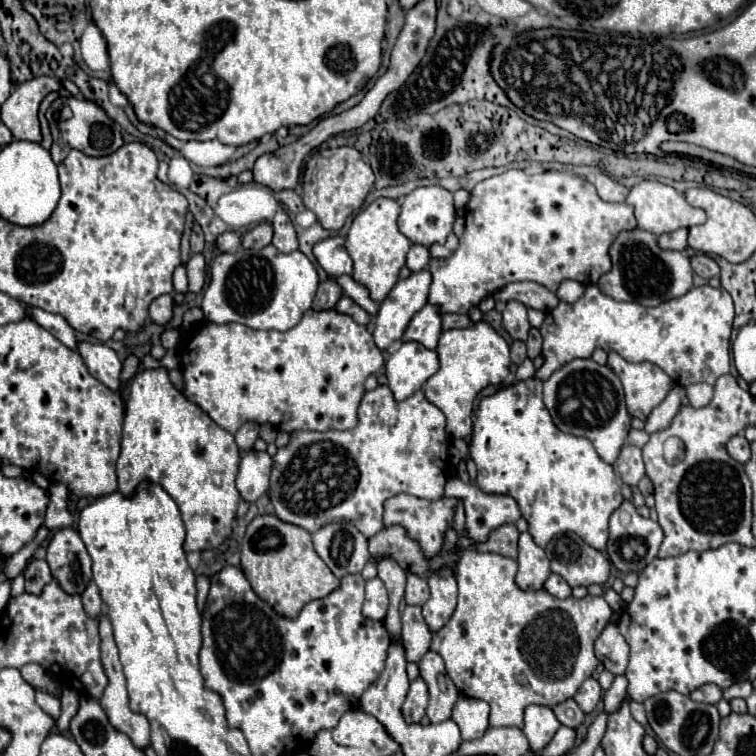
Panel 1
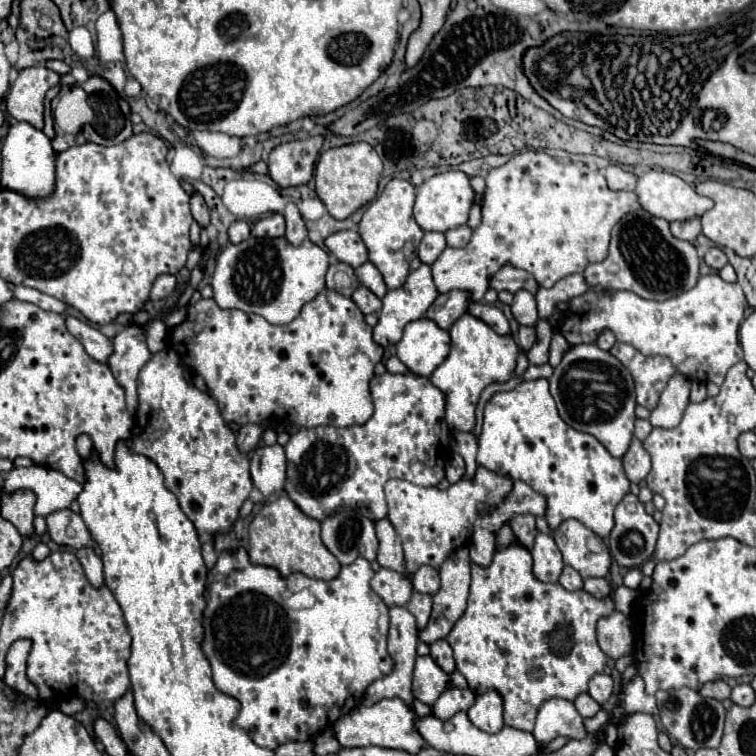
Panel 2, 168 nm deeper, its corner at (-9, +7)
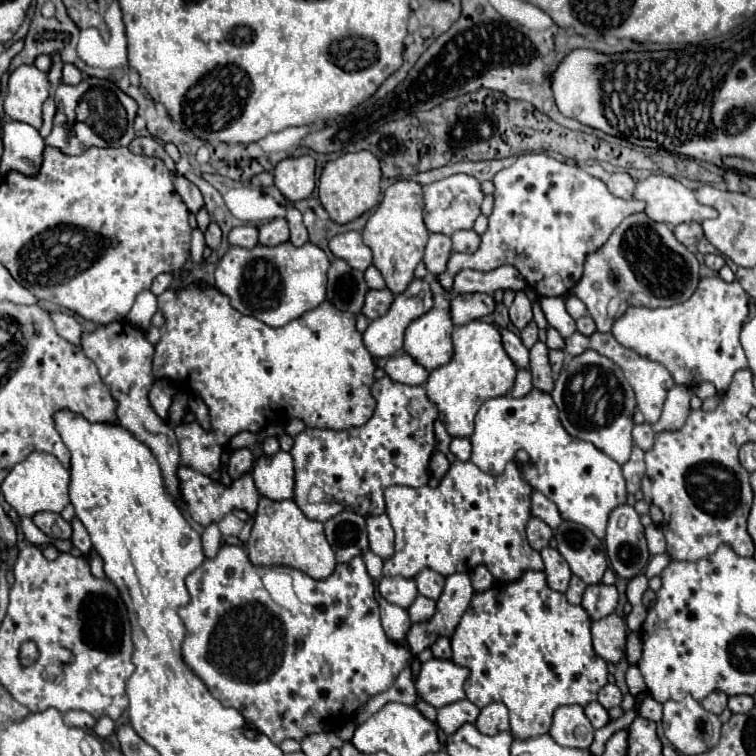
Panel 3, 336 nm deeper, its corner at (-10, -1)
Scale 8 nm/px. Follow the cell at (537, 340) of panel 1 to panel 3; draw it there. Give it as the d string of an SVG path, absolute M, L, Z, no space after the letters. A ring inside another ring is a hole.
M538 341L532 349L530 349L530 373L532 373L532 383L534 387L542 389L542 391L552 391L552 369L550 369L550 361L548 361L548 347L546 343Z

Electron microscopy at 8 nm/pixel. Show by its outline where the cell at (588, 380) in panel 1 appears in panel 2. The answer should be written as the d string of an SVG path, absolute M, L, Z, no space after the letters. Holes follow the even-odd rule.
M595 343L575 345L555 367L549 383L559 415L569 427L597 437L613 457L625 455L633 439L635 387L631 373L621 361L609 351L599 349Z

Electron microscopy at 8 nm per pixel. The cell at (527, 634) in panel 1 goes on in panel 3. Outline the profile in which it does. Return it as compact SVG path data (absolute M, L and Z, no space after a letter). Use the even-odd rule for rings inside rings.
M524 571L516 581L510 581L510 583L496 583L492 585L490 589L486 591L476 591L472 601L470 601L470 607L466 609L466 613L462 615L462 621L460 625L456 627L454 635L452 635L452 651L454 651L454 657L452 661L460 667L466 667L470 671L470 677L466 679L466 685L464 685L464 691L466 691L466 699L472 701L474 705L478 705L480 709L486 707L488 703L492 701L502 701L508 711L510 711L510 731L514 735L514 739L520 739L520 741L526 741L526 739L532 739L532 737L538 737L538 735L544 735L548 733L550 729L550 723L552 723L552 713L562 707L562 705L588 705L590 701L596 699L598 695L598 689L602 689L602 685L606 685L606 677L608 677L608 663L598 657L594 653L594 647L592 647L592 639L590 639L590 625L592 625L592 619L588 615L588 611L582 607L582 605L570 605L566 595L564 593L558 593L558 591L552 591L548 585L546 585L546 575L544 571Z

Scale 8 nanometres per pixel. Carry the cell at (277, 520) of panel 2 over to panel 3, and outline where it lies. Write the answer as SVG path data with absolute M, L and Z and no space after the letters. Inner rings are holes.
M266 497L260 499L258 511L254 517L254 527L248 541L248 555L254 565L292 567L310 575L316 581L328 579L336 569L334 551L330 549L324 537L322 523L306 519L292 499L286 499L286 501L272 501Z

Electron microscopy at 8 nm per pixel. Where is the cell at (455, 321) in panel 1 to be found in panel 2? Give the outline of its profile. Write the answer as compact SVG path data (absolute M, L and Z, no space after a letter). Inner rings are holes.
M471 303L469 313L475 315L477 319L485 321L489 327L493 327L499 335L511 335L511 327L509 321L505 319L505 315L495 307L495 305L487 305L487 303Z

